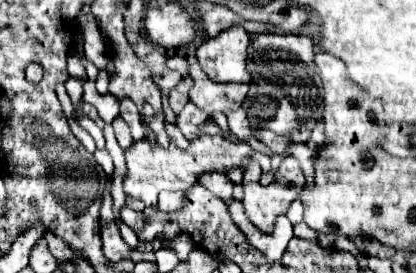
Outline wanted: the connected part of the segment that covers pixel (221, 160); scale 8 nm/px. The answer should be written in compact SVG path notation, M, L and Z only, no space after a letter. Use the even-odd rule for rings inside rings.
M198 134L198 138L192 140L188 150L150 146L150 142L142 138L138 144L132 144L124 152L126 156L124 194L134 200L142 200L146 206L156 206L156 196L162 190L188 190L192 184L196 184L196 176L212 170L226 172L242 160L242 154L250 154L250 150L238 150L238 144L226 140L224 136Z

